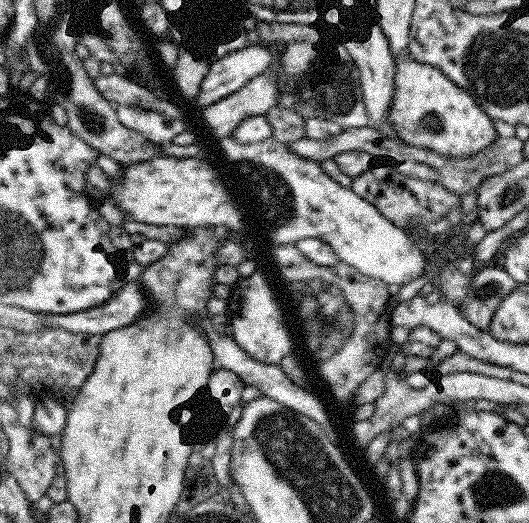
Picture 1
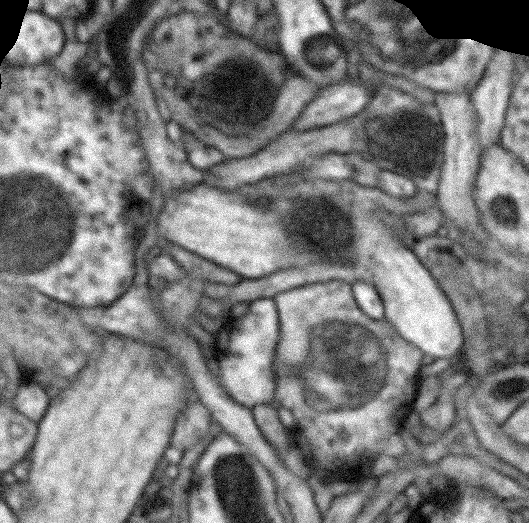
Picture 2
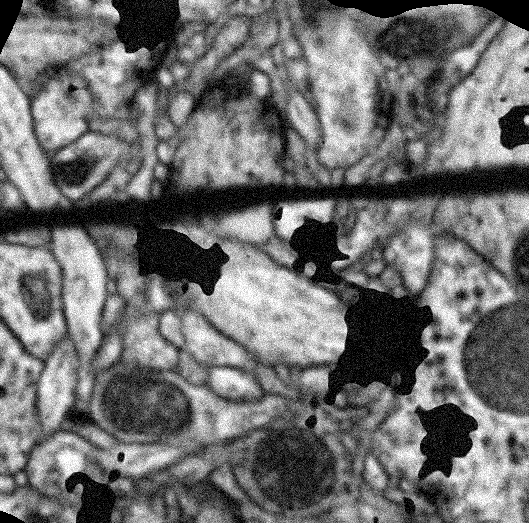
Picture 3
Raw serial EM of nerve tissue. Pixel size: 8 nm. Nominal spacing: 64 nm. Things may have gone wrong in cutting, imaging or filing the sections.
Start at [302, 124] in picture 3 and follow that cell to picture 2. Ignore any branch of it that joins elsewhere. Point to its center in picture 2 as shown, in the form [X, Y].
[297, 494]

